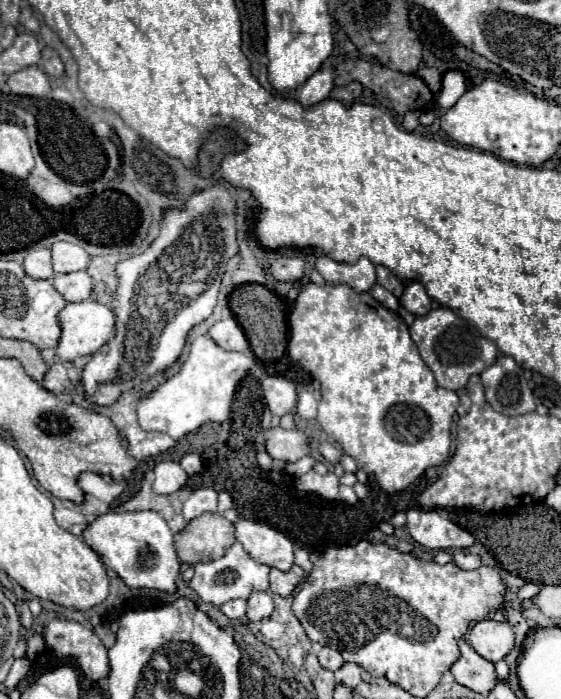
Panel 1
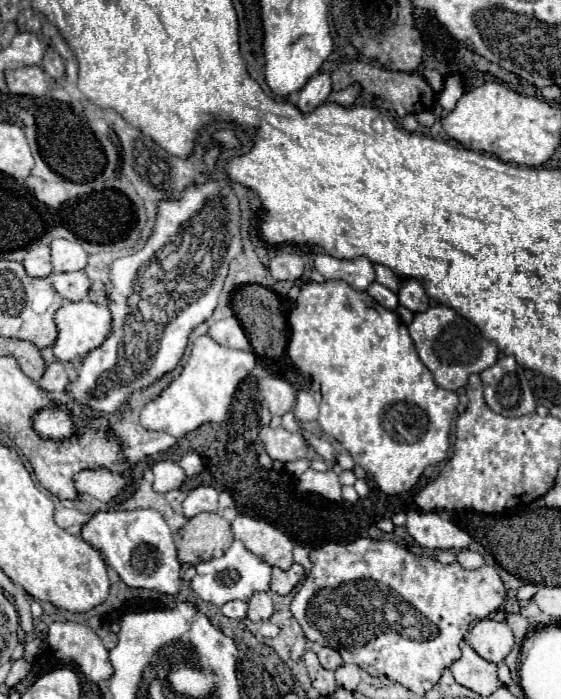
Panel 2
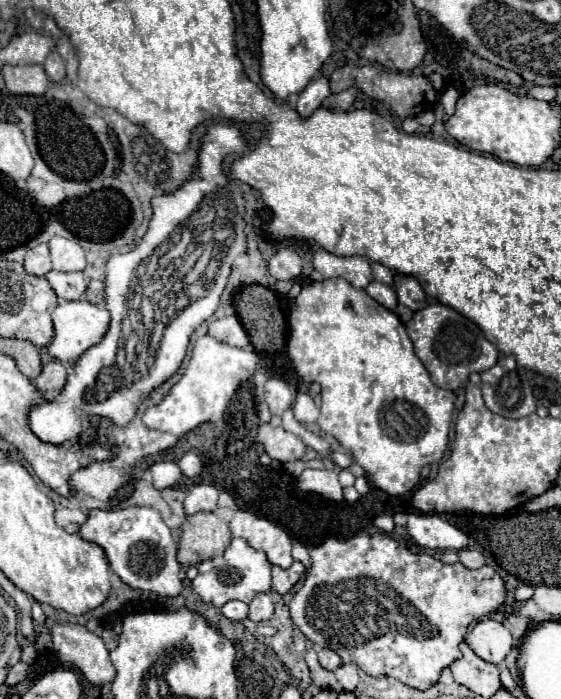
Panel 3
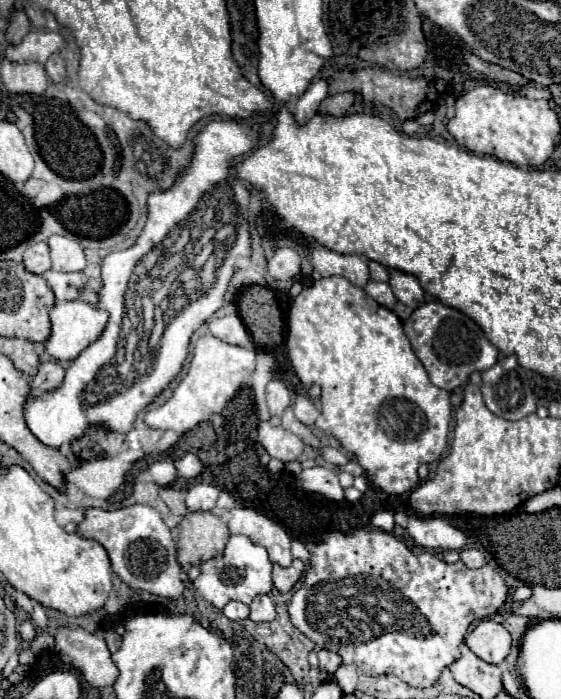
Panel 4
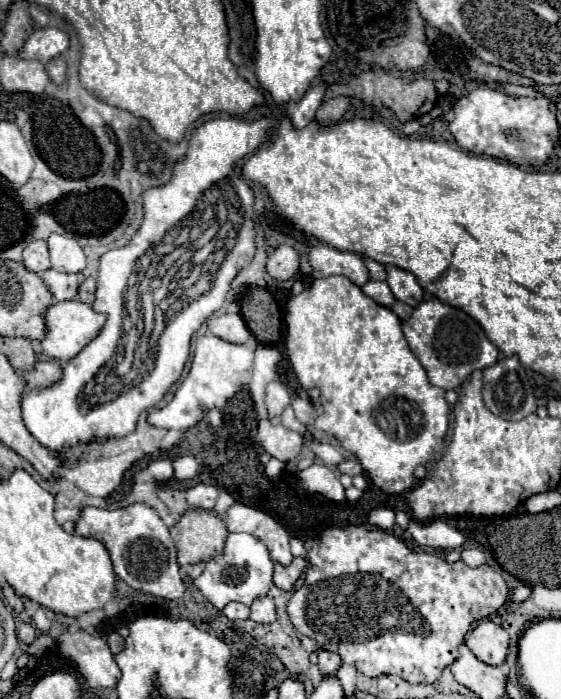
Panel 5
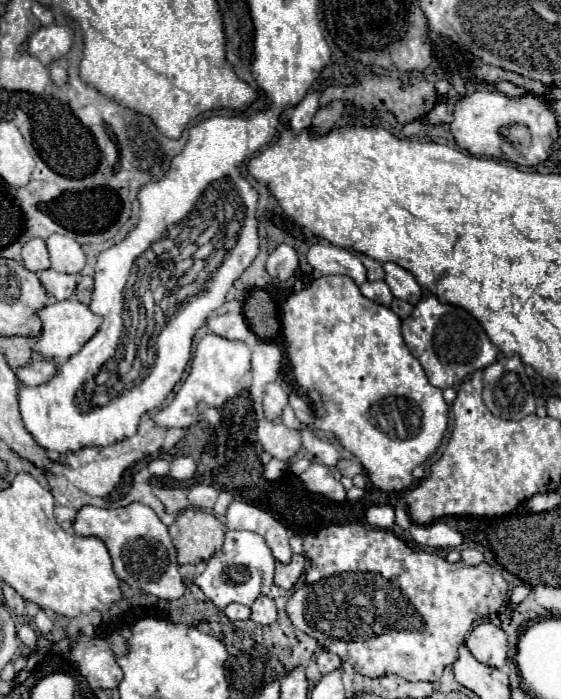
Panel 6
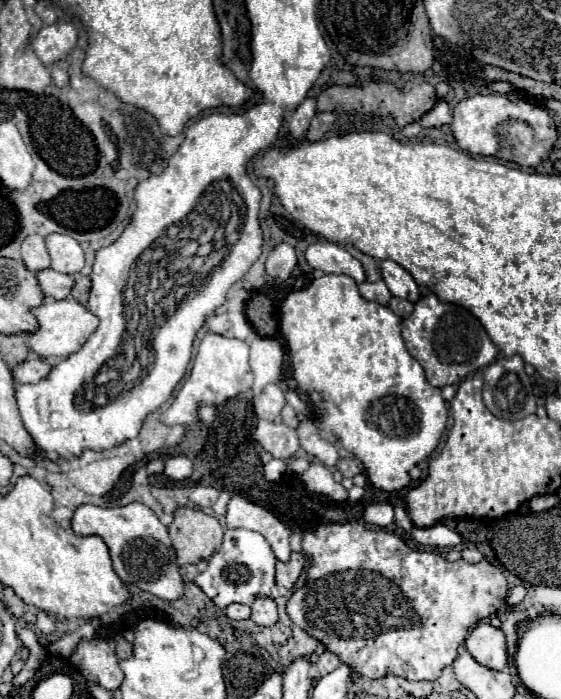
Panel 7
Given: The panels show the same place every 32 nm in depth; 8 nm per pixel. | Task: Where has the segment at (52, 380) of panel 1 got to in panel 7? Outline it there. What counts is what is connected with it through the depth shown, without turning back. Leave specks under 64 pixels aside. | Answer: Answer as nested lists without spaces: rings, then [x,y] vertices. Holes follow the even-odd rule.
[[[30,356],[26,362],[18,364],[12,374],[14,374],[14,380],[18,384],[36,384],[40,380],[44,380],[44,376],[48,376],[48,372],[52,370],[52,364],[48,364],[46,360],[42,358],[36,358],[36,356]]]

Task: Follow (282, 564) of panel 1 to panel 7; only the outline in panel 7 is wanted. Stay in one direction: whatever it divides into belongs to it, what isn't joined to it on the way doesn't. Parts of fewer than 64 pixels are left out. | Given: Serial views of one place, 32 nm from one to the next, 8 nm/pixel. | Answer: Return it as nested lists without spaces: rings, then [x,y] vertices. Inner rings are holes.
[[[234,494],[228,504],[226,524],[228,524],[228,528],[248,528],[248,530],[260,532],[272,546],[274,556],[278,560],[282,560],[282,562],[290,560],[292,550],[288,544],[288,536],[290,536],[291,530],[288,530],[266,508],[262,508],[258,504],[250,504],[244,496]]]

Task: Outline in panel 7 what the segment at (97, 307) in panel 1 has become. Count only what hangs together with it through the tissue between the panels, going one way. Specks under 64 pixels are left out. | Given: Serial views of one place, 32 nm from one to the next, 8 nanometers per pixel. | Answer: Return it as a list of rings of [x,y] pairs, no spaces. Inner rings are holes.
[[[66,298],[66,300],[46,300],[42,306],[34,308],[32,314],[38,318],[40,328],[32,334],[28,334],[30,340],[30,348],[42,356],[42,358],[58,358],[64,360],[68,358],[72,352],[80,350],[80,346],[88,340],[88,336],[98,328],[96,316],[92,312],[88,312],[86,306],[82,306],[76,298]]]

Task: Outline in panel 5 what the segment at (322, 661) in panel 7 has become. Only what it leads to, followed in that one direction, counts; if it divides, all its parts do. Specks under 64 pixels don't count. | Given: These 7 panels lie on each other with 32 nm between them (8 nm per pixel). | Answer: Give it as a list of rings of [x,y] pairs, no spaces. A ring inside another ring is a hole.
[[[318,650],[318,668],[324,676],[328,674],[334,674],[338,668],[340,668],[342,660],[340,656],[336,656],[334,652],[328,652],[328,650]]]

